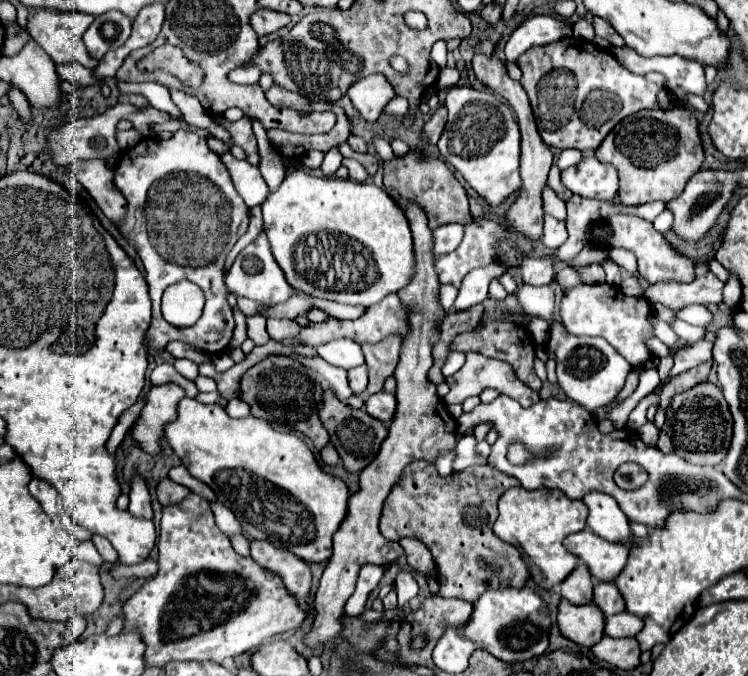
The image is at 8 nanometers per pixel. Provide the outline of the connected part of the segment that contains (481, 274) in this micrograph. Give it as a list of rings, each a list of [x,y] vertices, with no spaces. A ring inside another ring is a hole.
[[[492,262],[484,268],[476,268],[464,276],[458,298],[454,300],[454,310],[462,311],[472,307],[472,304],[480,304],[488,296],[488,284],[500,276],[506,268],[498,262]]]

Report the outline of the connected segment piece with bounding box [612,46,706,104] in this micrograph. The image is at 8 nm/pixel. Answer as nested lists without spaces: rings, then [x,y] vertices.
[[[612,48],[612,54],[624,64],[630,72],[660,72],[666,78],[666,88],[672,98],[680,104],[684,102],[686,92],[702,94],[706,90],[704,66],[694,60],[684,60],[682,56],[654,56],[644,58],[632,48]]]

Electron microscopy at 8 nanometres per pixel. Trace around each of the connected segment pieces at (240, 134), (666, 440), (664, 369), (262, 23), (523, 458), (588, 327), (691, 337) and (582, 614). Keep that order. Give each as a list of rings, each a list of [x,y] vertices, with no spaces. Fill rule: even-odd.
[[[246,116],[238,122],[228,122],[224,118],[220,118],[218,122],[224,128],[230,130],[230,134],[234,138],[234,144],[238,144],[240,148],[246,150],[250,164],[258,164],[258,148],[256,148],[256,138],[254,138],[254,132],[252,132],[252,122]]]
[[[702,382],[674,396],[666,412],[666,424],[660,430],[656,448],[664,454],[678,454],[690,464],[716,466],[728,454],[730,440],[732,440],[732,414],[728,402],[724,400],[724,394],[720,392],[718,386]]]
[[[678,346],[670,348],[670,356],[668,356],[668,358],[662,358],[660,364],[658,364],[658,372],[660,372],[660,386],[658,386],[658,388],[662,388],[662,384],[668,380],[668,372],[672,370],[672,364],[674,364],[674,362],[672,362],[672,352],[674,352],[676,348],[678,348]]]
[[[258,8],[258,12],[250,16],[250,24],[252,24],[252,28],[256,30],[258,36],[270,34],[270,32],[286,26],[288,22],[290,22],[288,14],[272,12],[272,10],[266,10],[266,8]]]
[[[510,444],[508,460],[512,464],[526,464],[528,460],[532,460],[532,452],[528,452],[528,448],[524,448],[524,444]]]
[[[580,284],[564,294],[560,316],[568,332],[576,336],[602,336],[634,368],[652,358],[646,340],[654,338],[654,324],[652,306],[646,302],[646,298],[626,298],[620,288],[610,284]]]
[[[676,318],[670,326],[672,326],[672,330],[680,336],[678,346],[688,344],[688,342],[698,342],[698,340],[702,340],[702,336],[704,336],[704,328],[700,328],[700,326],[692,326],[692,324],[688,324],[688,322],[680,320],[680,318]]]
[[[560,600],[556,620],[560,634],[580,646],[590,648],[604,636],[604,614],[594,604],[572,606],[568,600]]]

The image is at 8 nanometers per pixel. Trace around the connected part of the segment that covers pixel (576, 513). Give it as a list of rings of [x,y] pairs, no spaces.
[[[512,488],[498,502],[500,516],[494,524],[494,532],[498,538],[512,546],[520,546],[530,562],[530,578],[536,586],[550,590],[560,584],[578,564],[578,558],[564,550],[562,542],[568,534],[580,532],[586,526],[588,508],[584,508],[582,500],[570,500],[560,490],[524,490]]]

